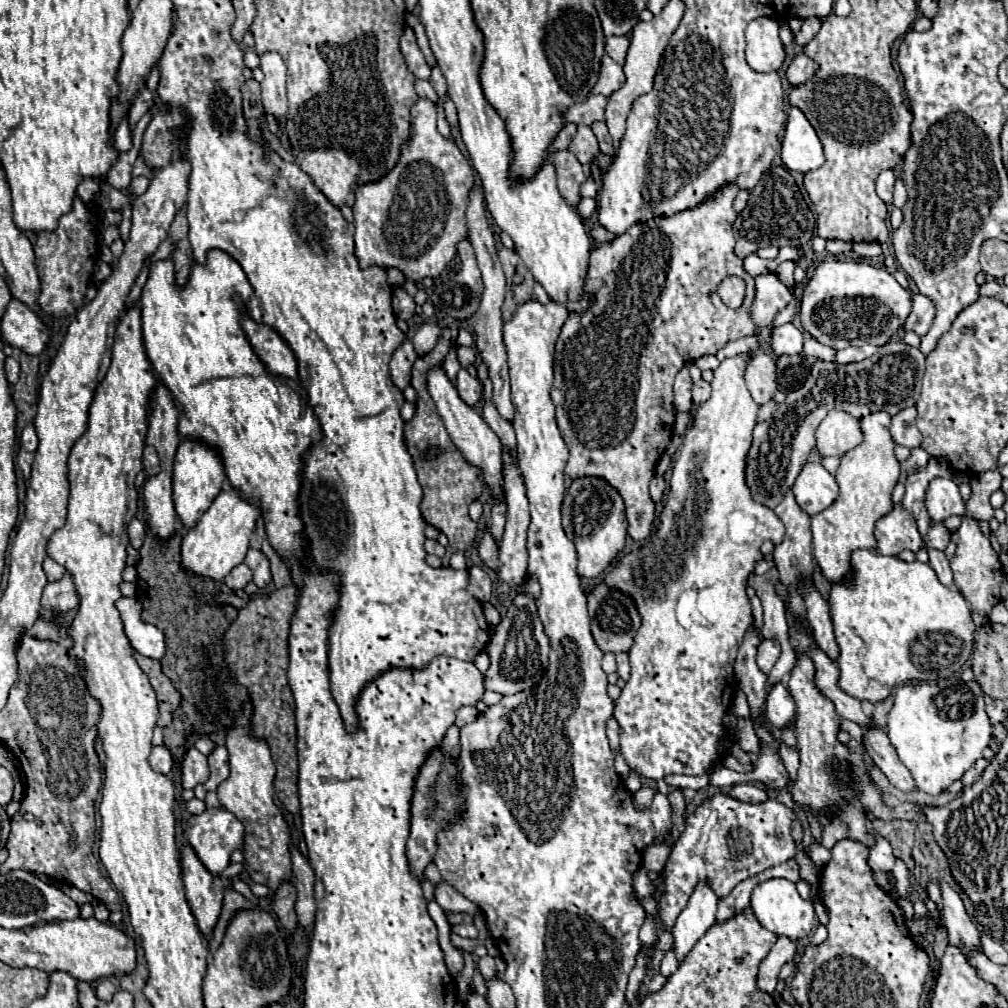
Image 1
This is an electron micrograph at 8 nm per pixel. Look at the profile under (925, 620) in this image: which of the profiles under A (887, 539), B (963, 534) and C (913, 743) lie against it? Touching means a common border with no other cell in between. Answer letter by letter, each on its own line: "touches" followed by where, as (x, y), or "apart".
A: touches (884, 554)
B: touches (962, 595)
C: touches (924, 681)

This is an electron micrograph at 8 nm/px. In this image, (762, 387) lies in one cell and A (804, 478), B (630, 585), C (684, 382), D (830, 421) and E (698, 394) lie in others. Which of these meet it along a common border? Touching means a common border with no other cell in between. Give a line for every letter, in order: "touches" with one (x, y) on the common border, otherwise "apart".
A: apart
B: touches (745, 383)
C: apart
D: apart
E: apart

